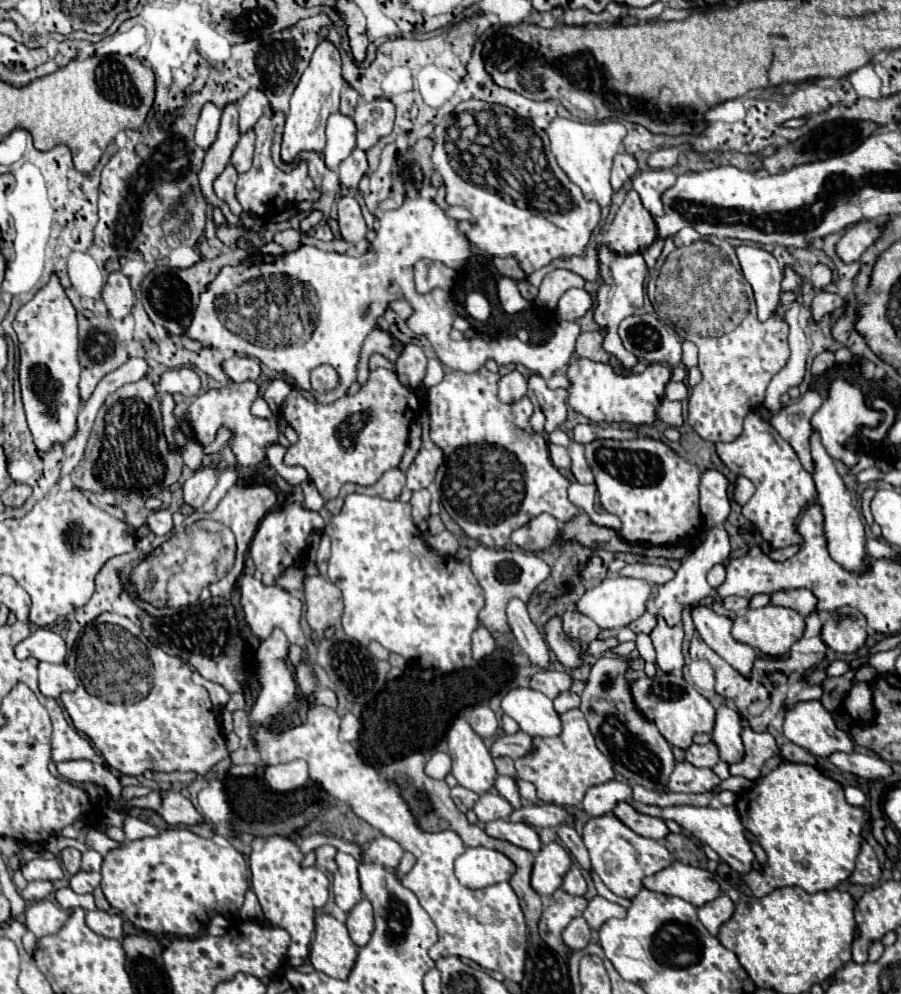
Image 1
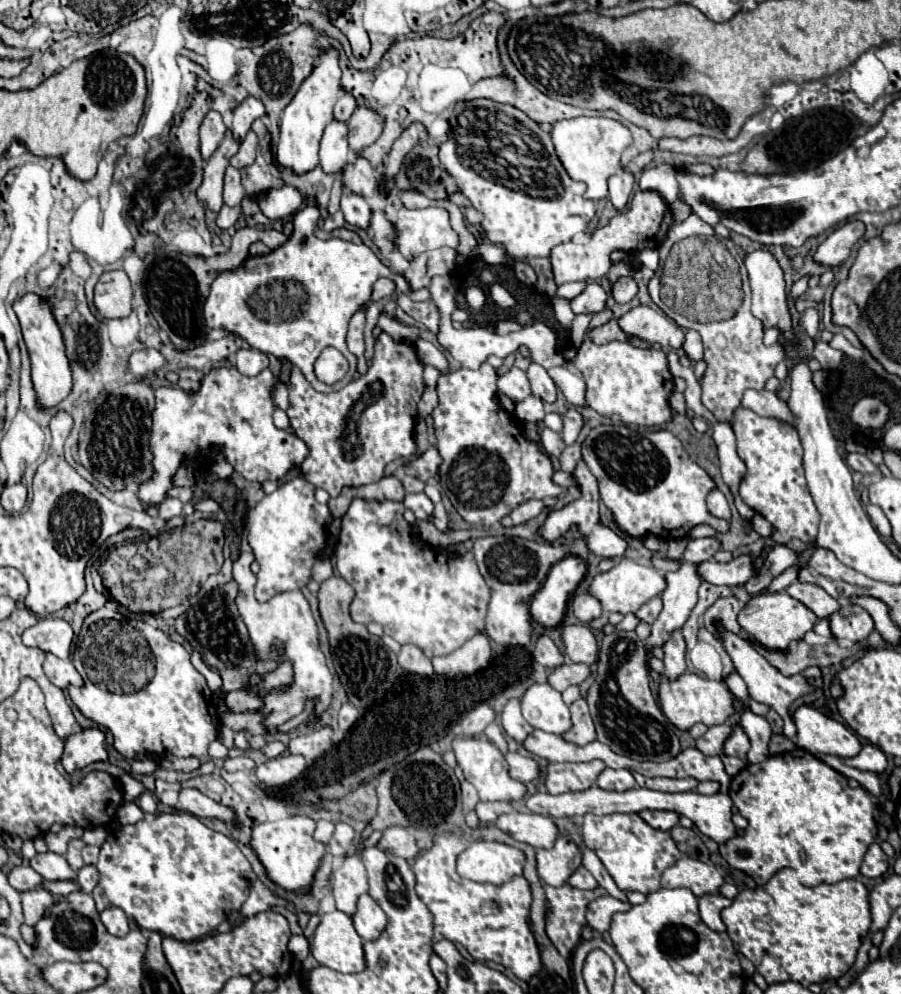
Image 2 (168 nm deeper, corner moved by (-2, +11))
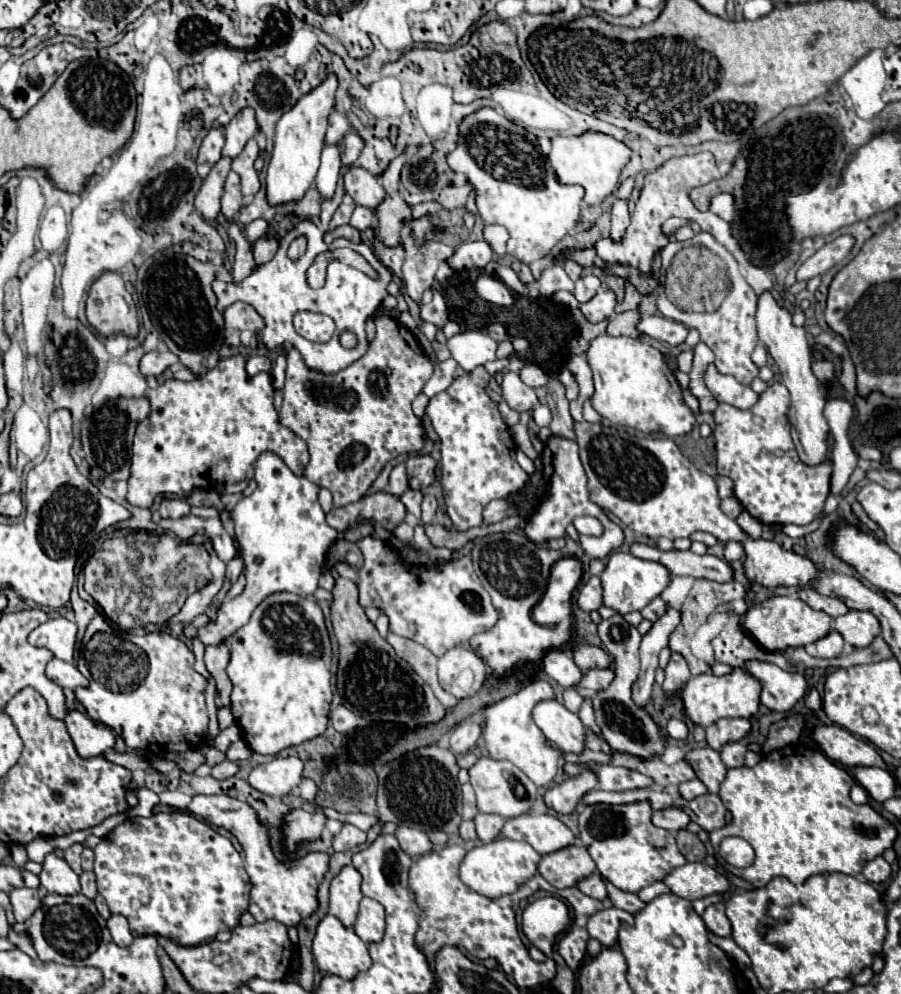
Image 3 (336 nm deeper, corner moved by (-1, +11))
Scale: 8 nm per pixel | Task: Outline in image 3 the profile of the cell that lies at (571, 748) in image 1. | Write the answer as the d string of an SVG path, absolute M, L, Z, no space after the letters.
M567 765L567 779L557 783L555 787L547 789L545 793L545 805L561 815L573 813L577 805L581 803L583 795L593 791L597 787L597 775L589 769L579 769L575 765Z

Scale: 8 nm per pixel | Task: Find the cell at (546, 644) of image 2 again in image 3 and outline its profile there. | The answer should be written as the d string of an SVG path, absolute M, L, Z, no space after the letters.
M553 649L543 657L543 667L545 673L555 679L559 685L567 687L579 687L579 679L583 677L583 671L575 665L575 661L563 653L561 649Z

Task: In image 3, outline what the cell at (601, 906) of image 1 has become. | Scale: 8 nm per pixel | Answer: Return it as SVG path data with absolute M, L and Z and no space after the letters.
M611 907L591 915L587 923L587 931L589 931L589 937L597 939L603 947L613 947L617 943L617 933L621 923L633 923L633 915Z

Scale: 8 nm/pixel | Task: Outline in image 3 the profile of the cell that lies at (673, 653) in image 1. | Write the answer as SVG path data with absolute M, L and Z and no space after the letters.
M673 653L669 665L665 667L665 681L661 685L663 693L667 697L671 697L673 693L677 693L685 685L685 681L689 681L689 677L691 677L691 673L689 673L685 659L679 653Z

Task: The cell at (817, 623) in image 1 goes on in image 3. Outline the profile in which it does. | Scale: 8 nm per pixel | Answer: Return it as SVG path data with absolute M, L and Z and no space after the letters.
M833 629L827 637L819 639L815 643L815 647L817 647L817 657L821 657L821 659L839 657L841 655L841 649L843 649L843 637Z

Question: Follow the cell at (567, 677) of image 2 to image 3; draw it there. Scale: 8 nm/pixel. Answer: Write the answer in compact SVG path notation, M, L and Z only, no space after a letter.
M591 669L583 673L581 685L579 685L579 693L583 697L593 697L595 693L603 691L603 687L609 687L611 679L615 679L615 671L613 669Z

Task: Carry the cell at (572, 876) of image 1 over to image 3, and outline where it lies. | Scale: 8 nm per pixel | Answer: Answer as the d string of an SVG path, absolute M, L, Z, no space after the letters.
M595 871L593 875L589 875L589 877L585 877L583 881L579 881L579 883L577 883L577 887L579 887L585 895L589 895L589 897L593 897L593 899L603 901L603 899L607 897L605 881L601 879L601 875L599 875L597 871Z

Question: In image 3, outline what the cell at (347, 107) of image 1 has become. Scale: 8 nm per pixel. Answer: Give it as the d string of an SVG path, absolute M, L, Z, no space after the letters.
M333 111L331 117L329 117L329 129L327 129L327 135L325 135L325 143L341 143L343 135L349 131L349 121L347 117L341 113L341 111Z

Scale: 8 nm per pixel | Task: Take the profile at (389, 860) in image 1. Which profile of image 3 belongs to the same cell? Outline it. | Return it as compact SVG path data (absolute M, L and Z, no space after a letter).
M399 827L395 831L395 837L399 839L399 845L401 849L411 855L411 857L419 857L419 855L425 855L433 849L433 843L429 841L427 833L425 831L419 831L419 829L411 829L411 827Z

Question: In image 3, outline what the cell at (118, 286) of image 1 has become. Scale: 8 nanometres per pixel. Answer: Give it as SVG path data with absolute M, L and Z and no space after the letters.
M107 271L91 285L89 297L87 297L87 321L103 337L111 337L111 335L117 335L117 333L127 335L127 337L137 337L139 319L137 319L135 303L133 303L131 293L125 289L125 281L121 279L119 273Z

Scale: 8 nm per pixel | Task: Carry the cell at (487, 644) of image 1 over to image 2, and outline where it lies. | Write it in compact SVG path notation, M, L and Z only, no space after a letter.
M478 633L452 655L434 657L432 665L438 675L446 675L446 677L472 675L474 671L484 669L488 665L490 657L492 657L490 639L484 633Z

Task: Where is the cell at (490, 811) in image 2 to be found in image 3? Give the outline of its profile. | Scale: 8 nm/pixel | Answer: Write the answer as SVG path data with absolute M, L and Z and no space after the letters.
M477 813L475 817L475 827L477 827L477 837L481 839L481 843L491 843L499 837L501 827L503 827L505 819L499 815L485 815L485 813Z

